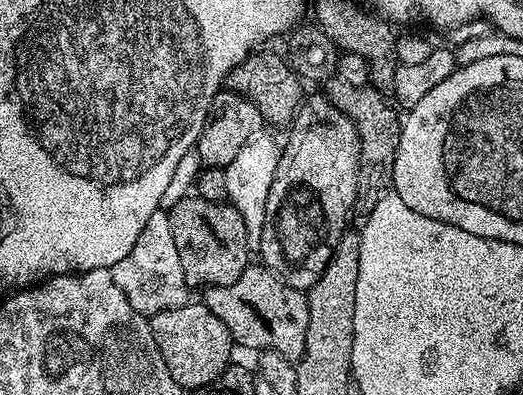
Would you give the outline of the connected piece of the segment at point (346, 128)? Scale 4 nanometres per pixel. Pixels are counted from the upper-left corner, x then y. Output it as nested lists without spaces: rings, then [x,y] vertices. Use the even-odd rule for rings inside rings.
[[[322,92],[308,93],[304,97],[303,101],[299,103],[299,111],[295,114],[287,132],[287,143],[285,141],[282,143],[279,152],[277,176],[273,176],[273,188],[269,188],[269,204],[265,204],[265,224],[261,232],[261,244],[257,254],[258,257],[263,257],[260,258],[262,265],[275,273],[282,282],[306,292],[311,289],[313,284],[317,284],[317,280],[321,276],[321,272],[325,272],[337,244],[343,239],[344,234],[348,233],[347,217],[353,214],[355,199],[359,196],[359,137],[355,122],[349,120],[349,116],[345,116],[345,112],[341,112],[341,108],[337,108],[337,104],[330,102],[327,95]]]

